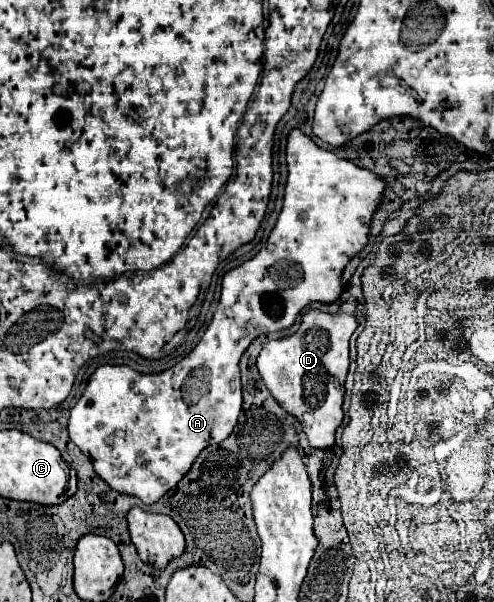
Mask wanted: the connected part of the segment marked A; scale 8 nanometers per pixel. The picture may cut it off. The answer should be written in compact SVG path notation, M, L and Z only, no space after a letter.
M291 130L289 134L287 166L289 178L285 186L285 202L271 236L255 258L225 274L221 300L213 320L193 352L161 374L139 374L129 366L99 366L71 410L67 426L69 438L85 456L89 456L97 476L115 492L135 496L145 504L155 504L161 496L173 490L203 448L223 442L233 432L243 404L239 360L247 346L261 334L293 326L297 314L307 304L331 304L339 298L341 274L349 264L349 258L357 256L367 244L371 220L383 202L387 184L379 174L359 168L333 152L325 152L301 130Z

